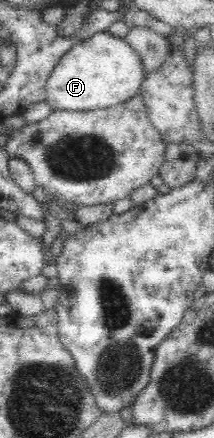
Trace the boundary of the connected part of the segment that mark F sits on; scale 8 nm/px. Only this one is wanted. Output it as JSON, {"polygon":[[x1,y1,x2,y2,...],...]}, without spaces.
{"polygon":[[107,32,90,33,56,62,46,81,44,101,53,110,86,110,117,105,140,91,144,81,139,56,126,39]]}

